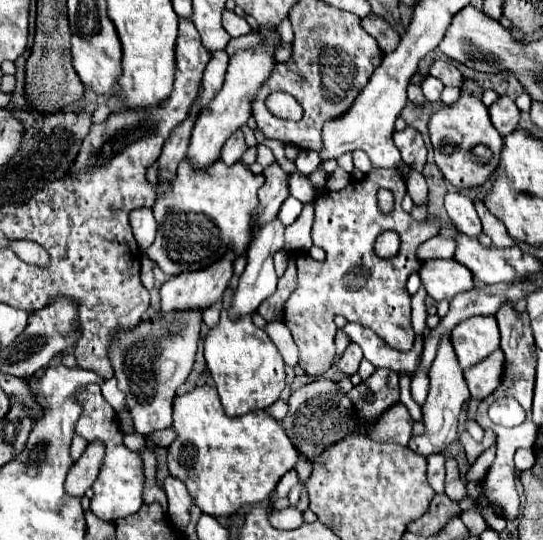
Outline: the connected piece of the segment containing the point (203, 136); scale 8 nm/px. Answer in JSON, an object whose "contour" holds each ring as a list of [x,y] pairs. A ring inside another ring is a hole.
{"contour":[[[259,28],[259,34],[267,40],[265,46],[261,50],[257,50],[257,52],[243,50],[243,52],[237,52],[233,58],[229,58],[229,68],[227,68],[227,76],[225,76],[223,88],[217,92],[213,102],[195,120],[191,142],[189,142],[187,156],[185,156],[185,160],[193,166],[193,170],[205,170],[213,162],[217,162],[219,160],[217,144],[223,146],[227,142],[227,138],[235,130],[239,130],[239,126],[243,126],[249,120],[249,116],[251,116],[251,98],[259,90],[263,80],[269,76],[269,72],[271,72],[269,68],[275,62],[273,50],[279,44],[275,30]]]}

